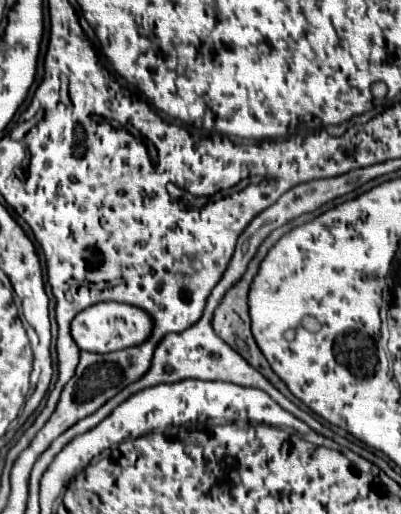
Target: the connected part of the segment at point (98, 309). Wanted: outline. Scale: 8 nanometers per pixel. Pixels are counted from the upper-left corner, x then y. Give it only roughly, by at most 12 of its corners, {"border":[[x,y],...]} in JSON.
{"border":[[96,303],[70,325],[78,349],[112,353],[148,339],[152,319]]}

